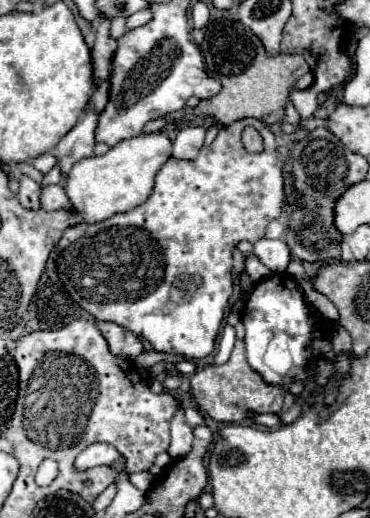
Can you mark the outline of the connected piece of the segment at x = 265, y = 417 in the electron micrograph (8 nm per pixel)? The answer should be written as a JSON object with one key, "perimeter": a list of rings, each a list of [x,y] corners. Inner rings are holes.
{"perimeter":[[[257,414],[257,416],[253,416],[253,420],[263,424],[263,426],[269,426],[269,428],[279,428],[281,426],[281,418],[277,414]]]}

